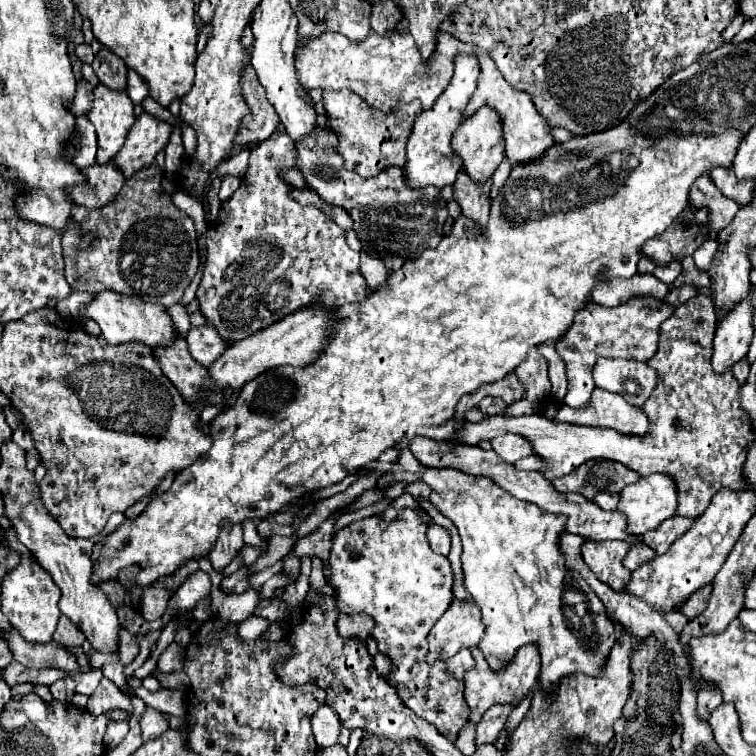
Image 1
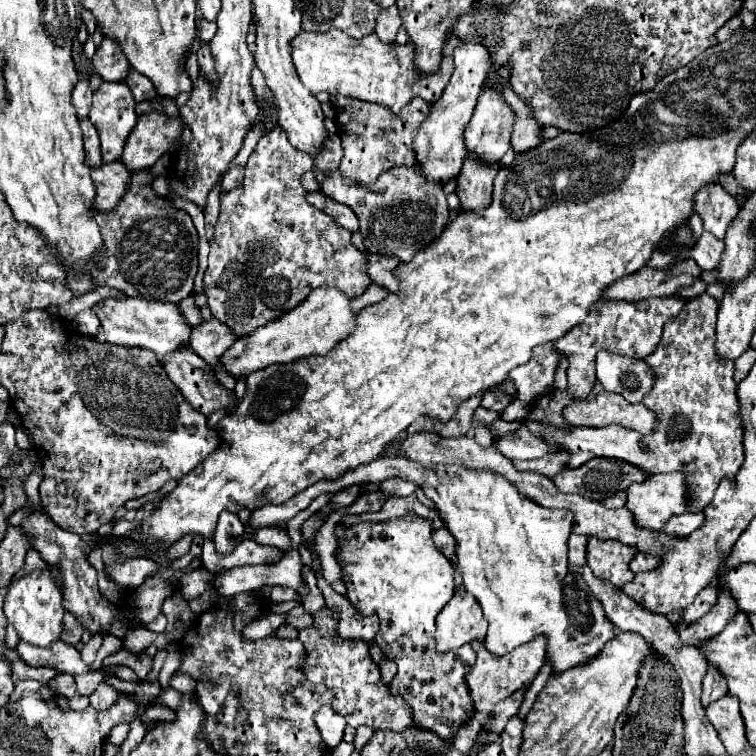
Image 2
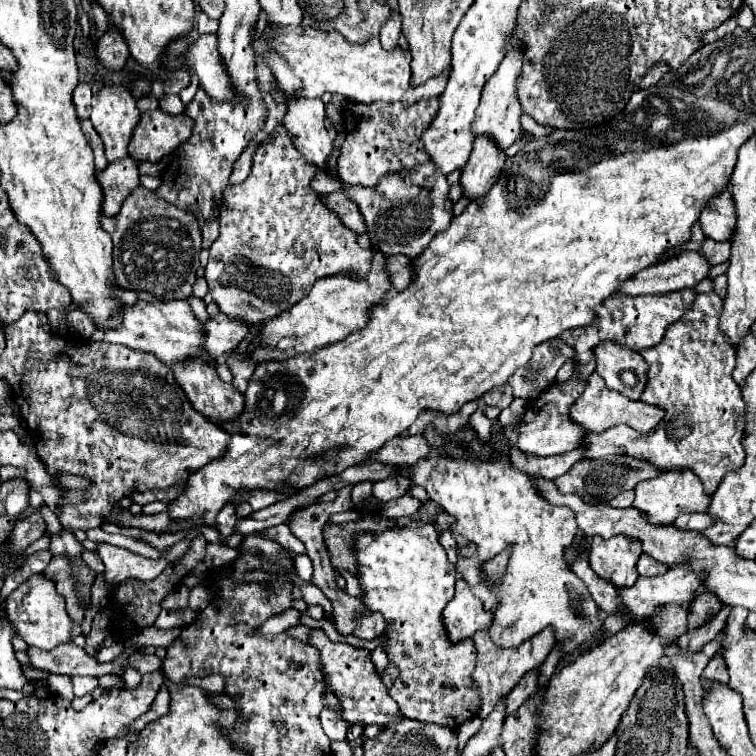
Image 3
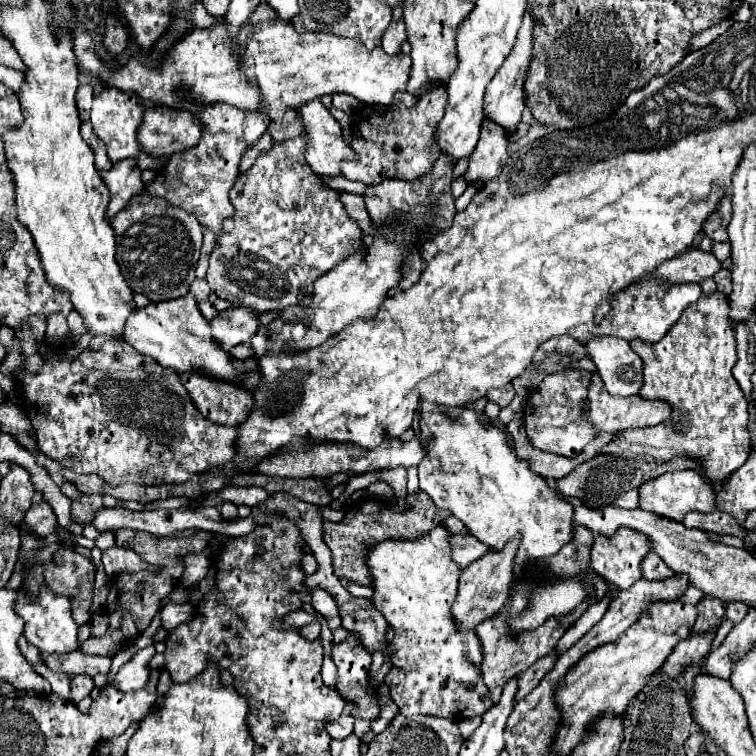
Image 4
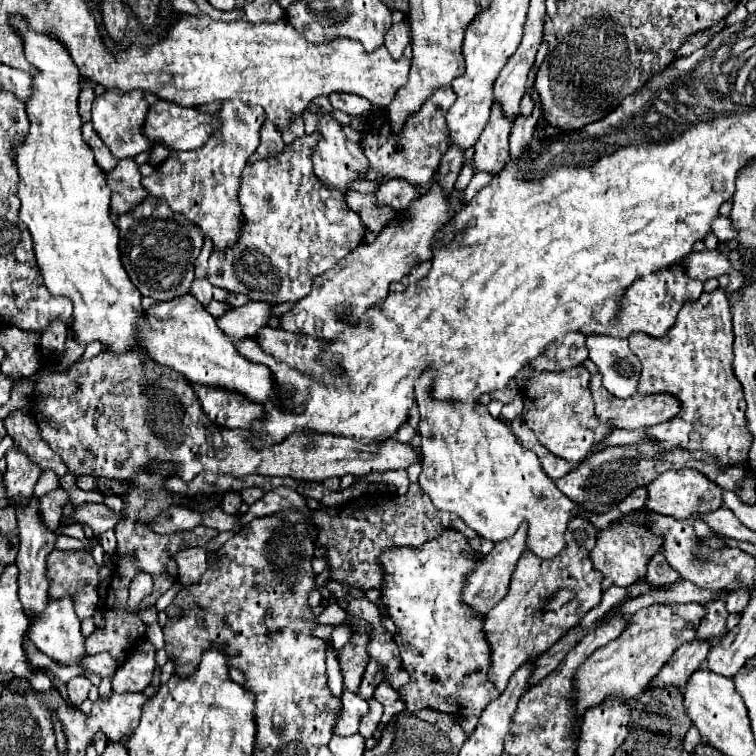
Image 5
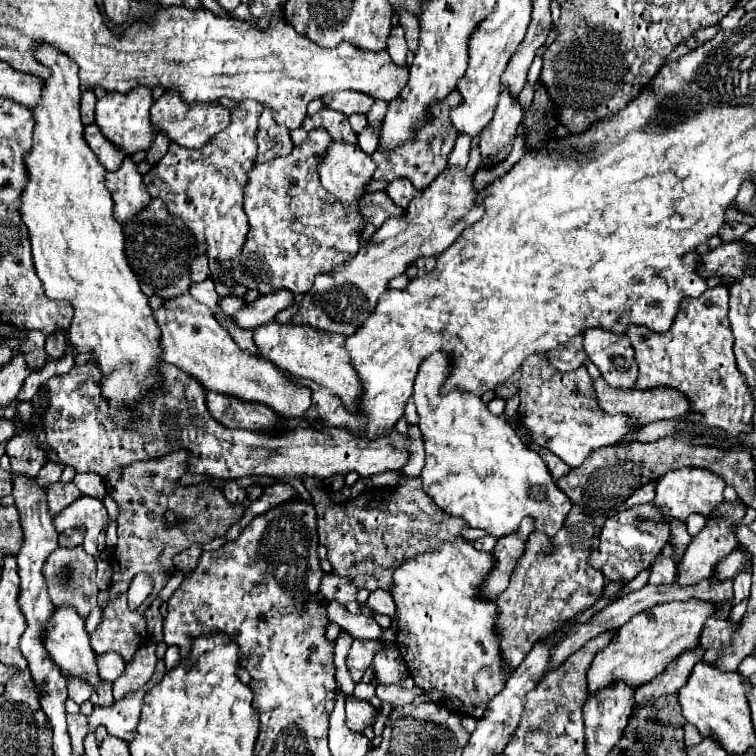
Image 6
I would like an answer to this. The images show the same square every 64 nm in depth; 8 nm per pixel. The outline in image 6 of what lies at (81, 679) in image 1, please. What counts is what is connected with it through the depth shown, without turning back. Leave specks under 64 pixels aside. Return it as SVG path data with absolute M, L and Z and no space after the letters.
M68 678L68 696L76 702L76 704L84 704L92 694L90 684L84 684L84 680L76 680L76 678Z

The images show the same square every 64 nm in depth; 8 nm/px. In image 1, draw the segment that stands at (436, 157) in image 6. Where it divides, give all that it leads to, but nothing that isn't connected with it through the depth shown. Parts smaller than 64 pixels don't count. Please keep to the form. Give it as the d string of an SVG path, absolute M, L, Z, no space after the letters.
M324 90L324 108L328 112L328 126L340 140L338 152L344 158L344 168L356 172L362 178L372 178L380 174L380 170L388 166L404 166L406 164L406 142L412 134L412 124L416 122L416 114L422 112L418 100L410 104L402 104L390 114L372 108L354 92L340 90Z

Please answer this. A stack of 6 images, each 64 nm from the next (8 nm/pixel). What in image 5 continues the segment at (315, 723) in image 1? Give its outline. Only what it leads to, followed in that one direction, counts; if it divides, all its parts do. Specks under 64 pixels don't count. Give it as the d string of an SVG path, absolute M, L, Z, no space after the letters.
M344 688L342 706L344 706L344 710L342 710L342 716L340 716L334 732L336 732L336 734L342 734L342 736L356 734L362 716L368 714L368 702L362 700L362 698L358 698L352 690Z

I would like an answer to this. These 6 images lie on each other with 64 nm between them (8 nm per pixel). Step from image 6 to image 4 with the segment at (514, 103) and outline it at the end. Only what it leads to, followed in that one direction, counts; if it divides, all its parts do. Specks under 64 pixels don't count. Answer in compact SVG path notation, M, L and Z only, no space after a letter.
M484 120L480 140L470 156L466 180L486 184L488 180L496 178L502 172L502 166L506 164L508 156L510 154L508 154L506 130L492 120Z

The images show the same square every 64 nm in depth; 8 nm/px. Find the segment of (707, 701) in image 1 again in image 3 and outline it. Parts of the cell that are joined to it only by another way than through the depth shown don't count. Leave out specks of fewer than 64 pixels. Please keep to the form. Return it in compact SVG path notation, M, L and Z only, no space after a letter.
M716 652L712 656L712 660L708 662L708 666L702 674L702 680L706 680L706 684L704 684L706 688L708 688L708 682L712 682L712 680L718 680L718 682L724 682L724 684L728 682L728 666L726 666L724 656L720 652Z

